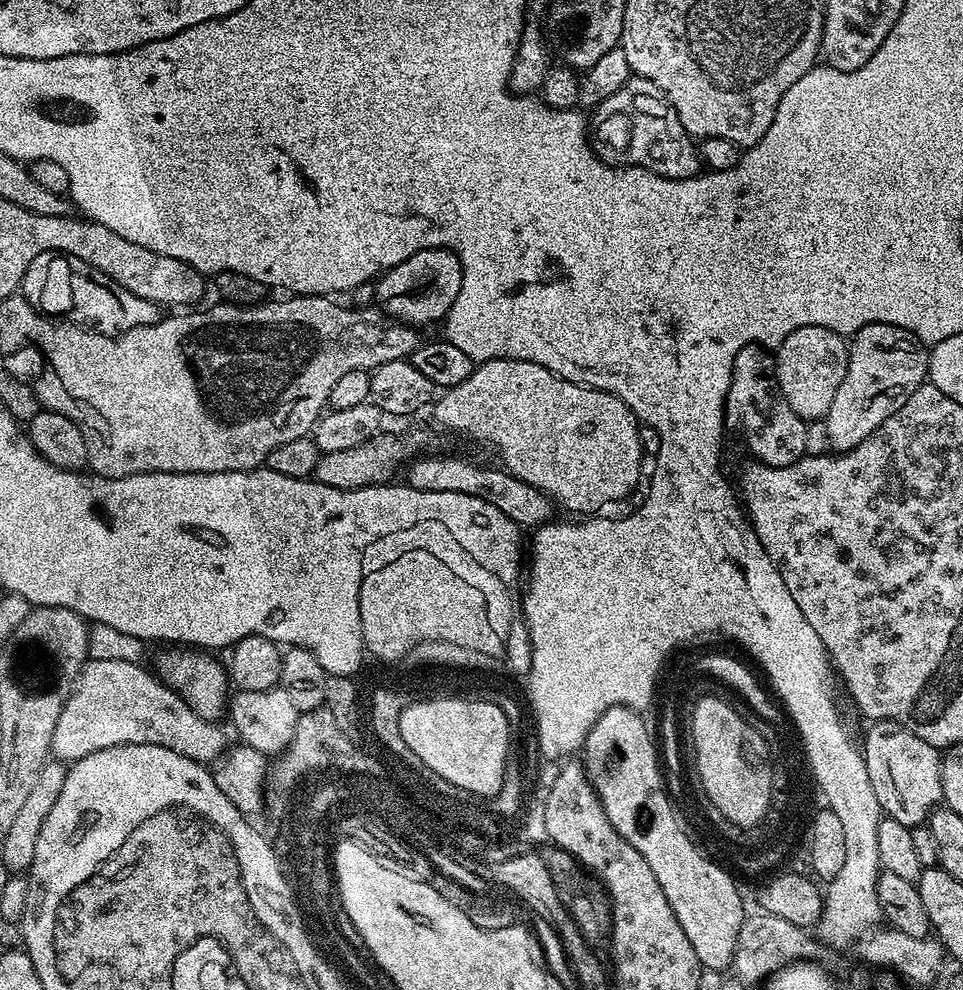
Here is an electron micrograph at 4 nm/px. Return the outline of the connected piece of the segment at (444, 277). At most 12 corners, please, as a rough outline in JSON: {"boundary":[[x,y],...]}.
{"boundary":[[449,248],[418,250],[375,281],[409,326],[440,322],[462,290]]}

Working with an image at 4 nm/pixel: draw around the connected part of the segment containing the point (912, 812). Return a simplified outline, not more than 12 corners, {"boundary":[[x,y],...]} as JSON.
{"boundary":[[892,720],[862,740],[881,813],[910,829],[944,798],[941,753]]}

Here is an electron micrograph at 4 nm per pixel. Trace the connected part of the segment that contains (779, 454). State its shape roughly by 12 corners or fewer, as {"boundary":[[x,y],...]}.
{"boundary":[[760,344],[734,358],[727,411],[755,459],[788,468],[808,424],[776,383]]}

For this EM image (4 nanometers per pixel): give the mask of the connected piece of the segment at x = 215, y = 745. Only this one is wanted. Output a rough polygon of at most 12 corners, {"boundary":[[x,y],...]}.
{"boundary":[[89,659],[51,755],[160,745],[203,764],[228,742],[130,661]]}

